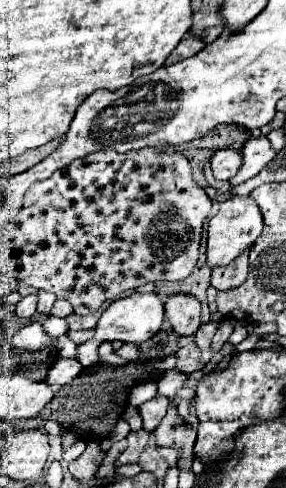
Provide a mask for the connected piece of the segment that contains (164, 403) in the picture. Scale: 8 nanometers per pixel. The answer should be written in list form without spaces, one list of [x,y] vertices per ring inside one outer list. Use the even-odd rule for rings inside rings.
[[[157,395],[157,397],[153,397],[151,401],[147,401],[147,403],[143,403],[141,407],[139,407],[139,413],[141,413],[141,417],[143,417],[143,429],[145,431],[155,431],[155,427],[163,421],[163,417],[167,415],[167,407],[169,407],[169,401],[167,401],[167,397],[163,397],[163,395]]]

